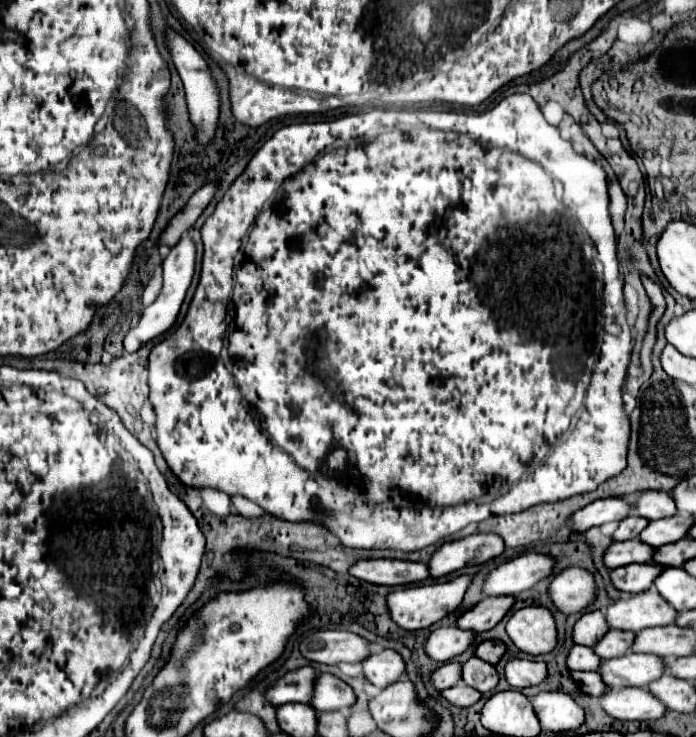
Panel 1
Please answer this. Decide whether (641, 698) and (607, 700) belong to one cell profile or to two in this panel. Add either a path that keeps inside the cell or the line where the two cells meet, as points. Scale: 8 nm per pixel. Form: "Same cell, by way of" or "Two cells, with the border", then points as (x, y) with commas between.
Same cell, by way of (624, 705)

